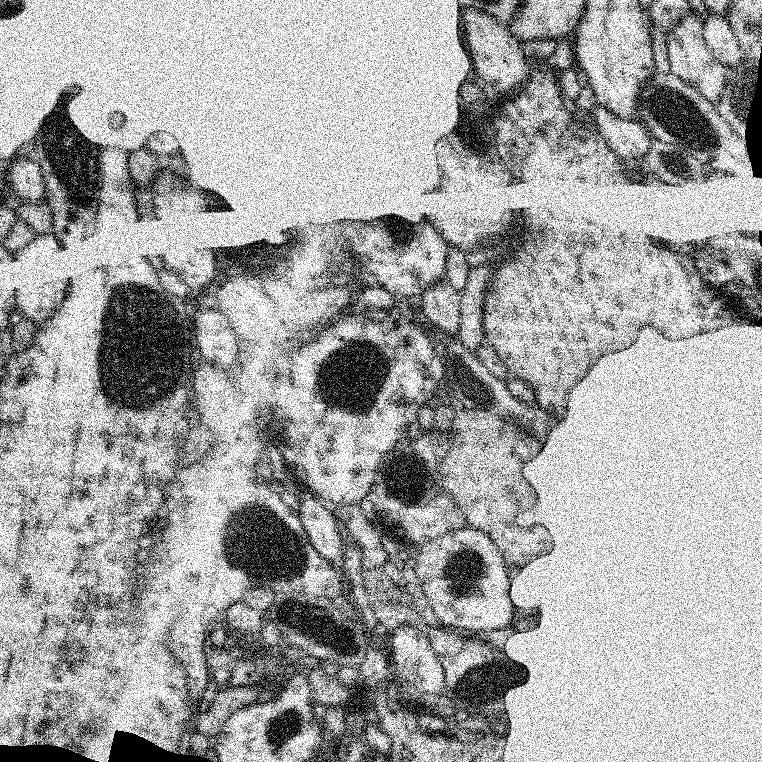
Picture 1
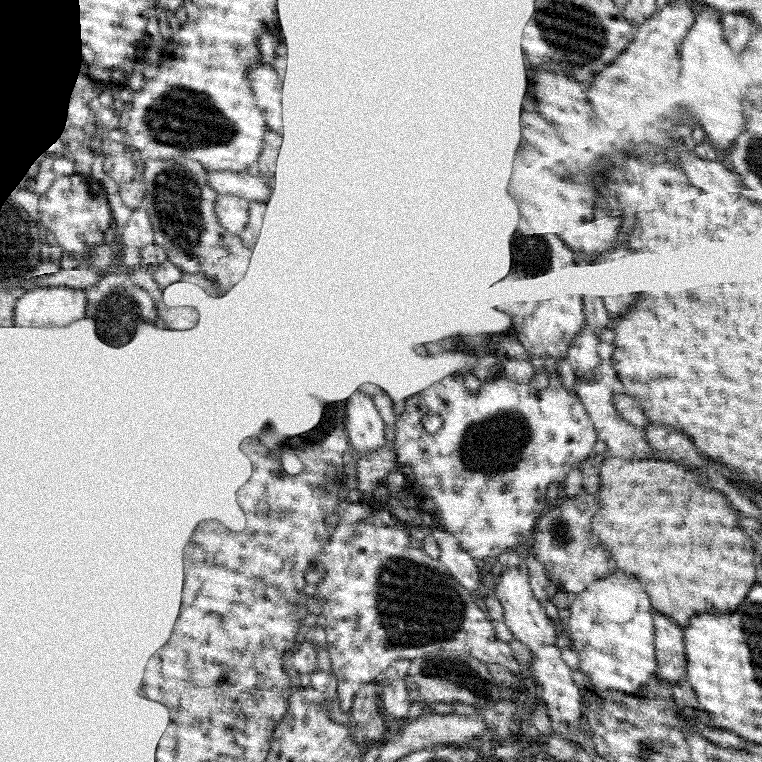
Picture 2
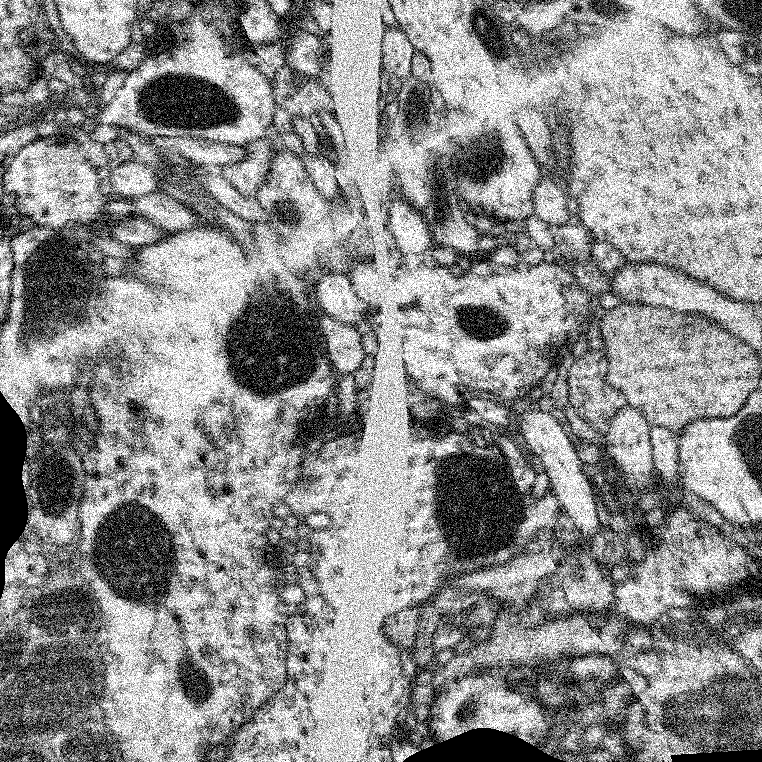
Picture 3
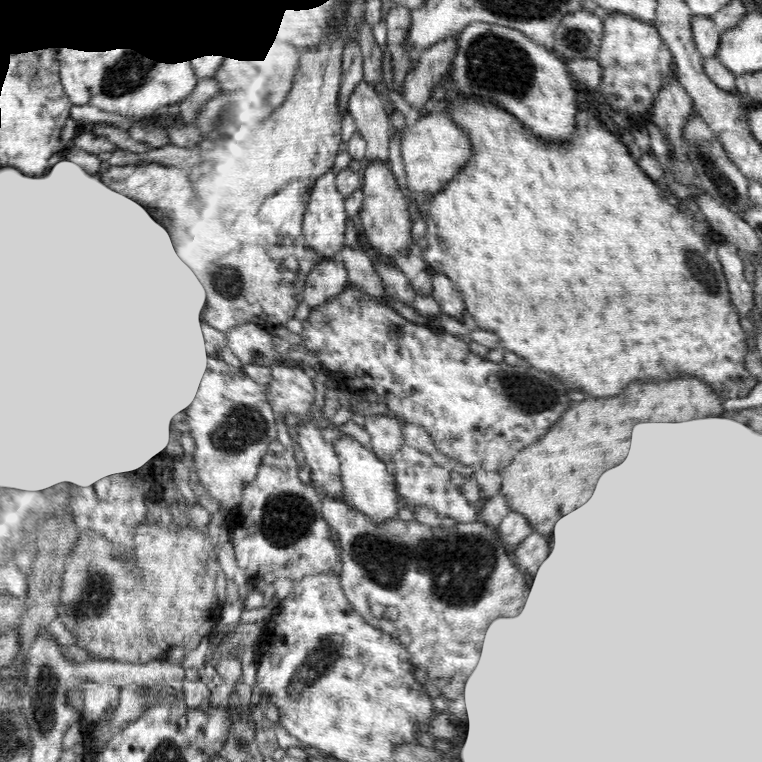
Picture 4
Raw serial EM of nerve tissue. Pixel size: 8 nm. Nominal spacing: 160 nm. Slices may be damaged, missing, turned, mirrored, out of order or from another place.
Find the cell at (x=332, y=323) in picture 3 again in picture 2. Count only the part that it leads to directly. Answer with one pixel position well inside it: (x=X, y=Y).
(x=365, y=429)

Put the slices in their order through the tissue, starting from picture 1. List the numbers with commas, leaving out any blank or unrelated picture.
1, 2, 3, 4

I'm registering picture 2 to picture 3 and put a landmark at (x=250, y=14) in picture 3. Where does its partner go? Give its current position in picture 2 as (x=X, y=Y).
(x=259, y=80)

